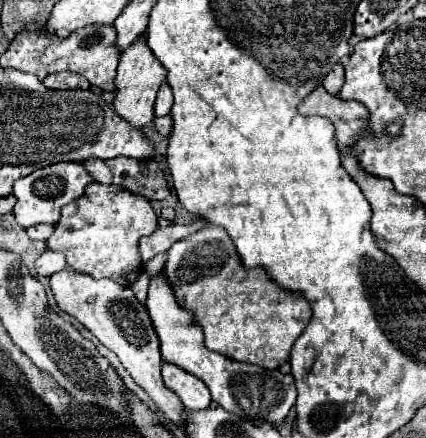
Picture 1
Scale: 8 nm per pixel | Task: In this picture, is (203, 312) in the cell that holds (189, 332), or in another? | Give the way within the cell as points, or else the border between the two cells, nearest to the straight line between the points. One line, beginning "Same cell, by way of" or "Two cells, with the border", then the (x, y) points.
Two cells, with the border (172, 289), (177, 305), (180, 305), (181, 309), (192, 313), (193, 321), (202, 329), (206, 348), (222, 355)

